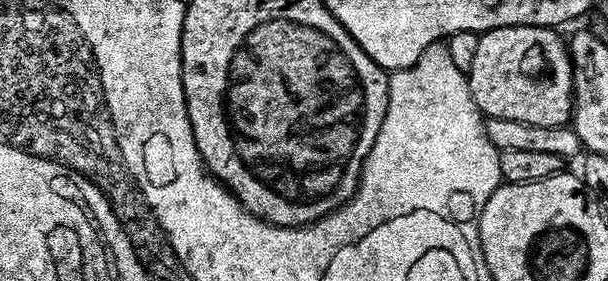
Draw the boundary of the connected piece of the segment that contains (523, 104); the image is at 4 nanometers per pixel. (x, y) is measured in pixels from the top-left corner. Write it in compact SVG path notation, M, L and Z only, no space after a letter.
M506 26L492 28L480 36L478 50L474 54L474 66L470 66L466 75L470 94L485 117L510 118L518 122L526 122L530 126L555 128L565 127L571 121L574 107L572 58L568 54L565 37L560 37L558 33L556 28Z

